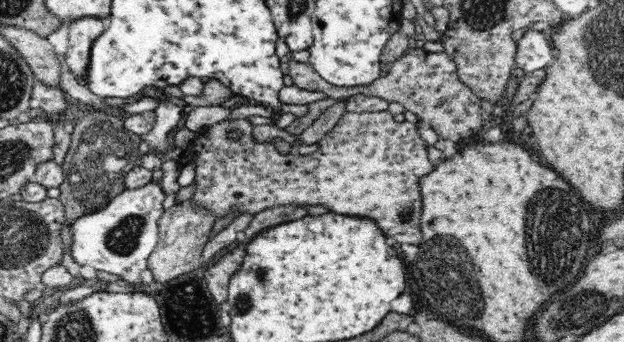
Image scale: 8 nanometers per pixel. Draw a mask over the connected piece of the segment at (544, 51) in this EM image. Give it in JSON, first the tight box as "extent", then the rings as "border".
{"extent":[515,28,554,74],"border":[[[533,28],[517,40],[515,62],[527,74],[535,69],[548,67],[554,61],[554,54],[546,32]]]}

